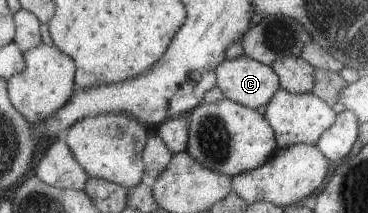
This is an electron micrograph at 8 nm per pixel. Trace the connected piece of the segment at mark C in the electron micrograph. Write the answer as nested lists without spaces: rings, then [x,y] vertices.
[[[245,55],[232,60],[224,60],[216,66],[216,87],[222,92],[225,99],[236,102],[250,109],[257,109],[268,104],[272,96],[279,90],[278,76],[274,74],[269,65],[255,62]]]

